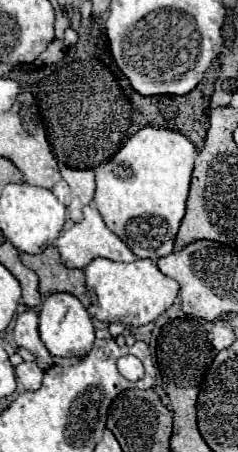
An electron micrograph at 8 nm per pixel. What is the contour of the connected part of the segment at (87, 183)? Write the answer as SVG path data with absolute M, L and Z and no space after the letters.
M59 165L61 177L71 187L71 203L69 203L69 219L79 223L83 219L81 209L93 201L95 193L95 175L91 169L69 169L67 165Z

